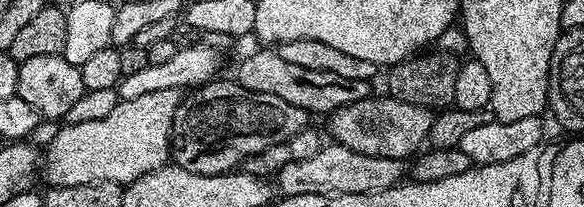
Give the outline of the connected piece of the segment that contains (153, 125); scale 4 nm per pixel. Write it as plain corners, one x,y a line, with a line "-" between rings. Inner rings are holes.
160,89
160,93
144,93
144,97
123,99
116,104
108,117
96,121
82,121
80,124
67,122
59,129
56,139
50,143
44,155
44,175
50,187
88,185
100,181
112,181
129,185
156,169
167,166
170,159
170,134
176,109
184,98
182,91

